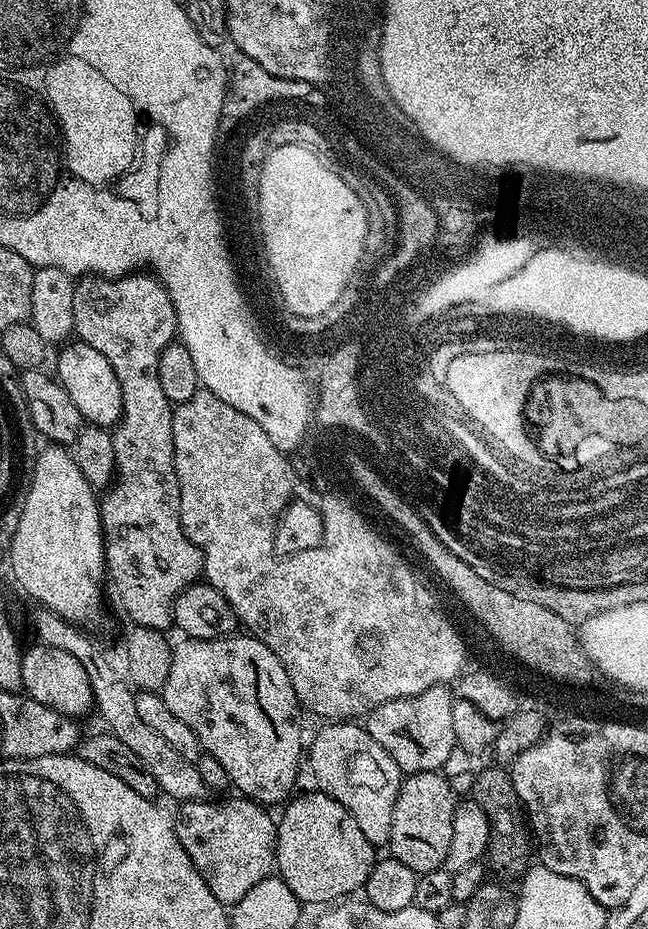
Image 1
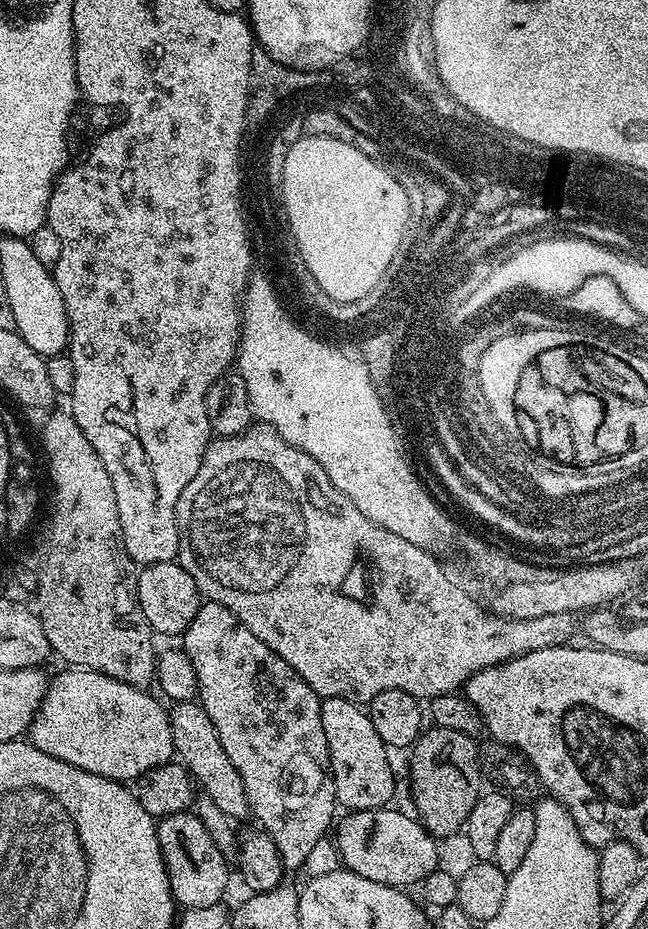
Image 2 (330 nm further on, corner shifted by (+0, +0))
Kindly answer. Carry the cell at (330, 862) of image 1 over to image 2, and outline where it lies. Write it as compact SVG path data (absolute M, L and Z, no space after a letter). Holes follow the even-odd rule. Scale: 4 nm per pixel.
M385 806L361 812L349 811L345 816L348 817L341 824L339 821L335 825L334 839L336 849L340 851L341 865L347 871L358 874L362 878L370 878L370 882L378 882L391 888L404 890L409 887L407 884L419 885L432 871L439 869L440 845L437 837L429 834L415 815L407 816L406 813L399 812L396 806Z

